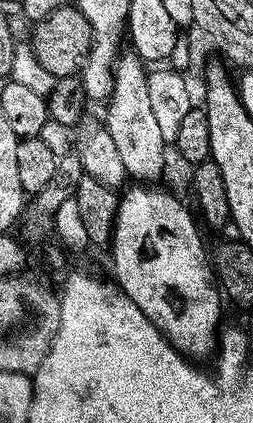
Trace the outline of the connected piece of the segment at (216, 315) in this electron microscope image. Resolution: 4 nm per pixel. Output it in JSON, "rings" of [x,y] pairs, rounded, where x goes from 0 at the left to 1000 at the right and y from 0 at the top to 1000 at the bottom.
{"rings":[[[636,437],[514,440],[462,482],[439,567],[443,657],[652,790],[684,823],[767,851],[838,842],[866,820],[881,697],[818,593],[810,603],[767,501],[747,501],[676,454],[621,440]]]}

